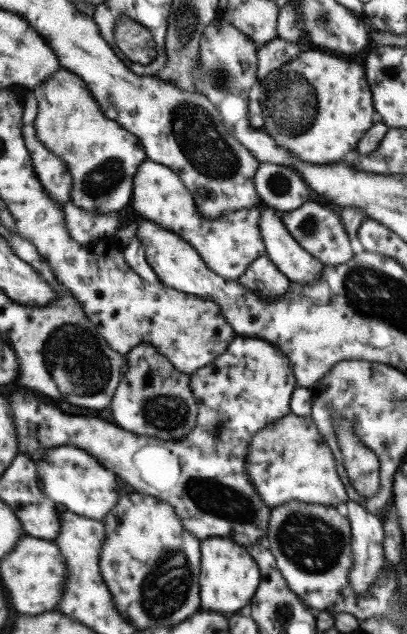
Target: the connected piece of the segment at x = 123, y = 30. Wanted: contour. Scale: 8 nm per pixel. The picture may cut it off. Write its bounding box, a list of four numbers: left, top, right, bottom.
[113,18,156,65]

